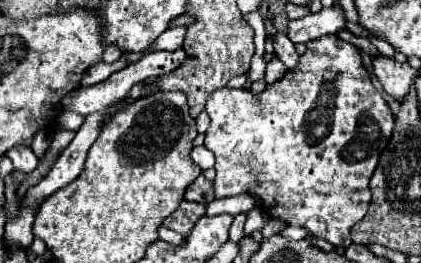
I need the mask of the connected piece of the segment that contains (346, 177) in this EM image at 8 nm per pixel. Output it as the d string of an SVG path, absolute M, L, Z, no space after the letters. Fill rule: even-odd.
M337 35L311 39L297 67L267 85L265 91L253 93L247 87L223 87L209 95L205 109L211 119L205 133L205 147L217 157L215 199L249 193L259 199L263 215L281 219L285 225L303 227L331 245L351 245L351 227L367 213L371 199L369 179L393 129L393 113L383 95L373 87L359 51L351 43Z

